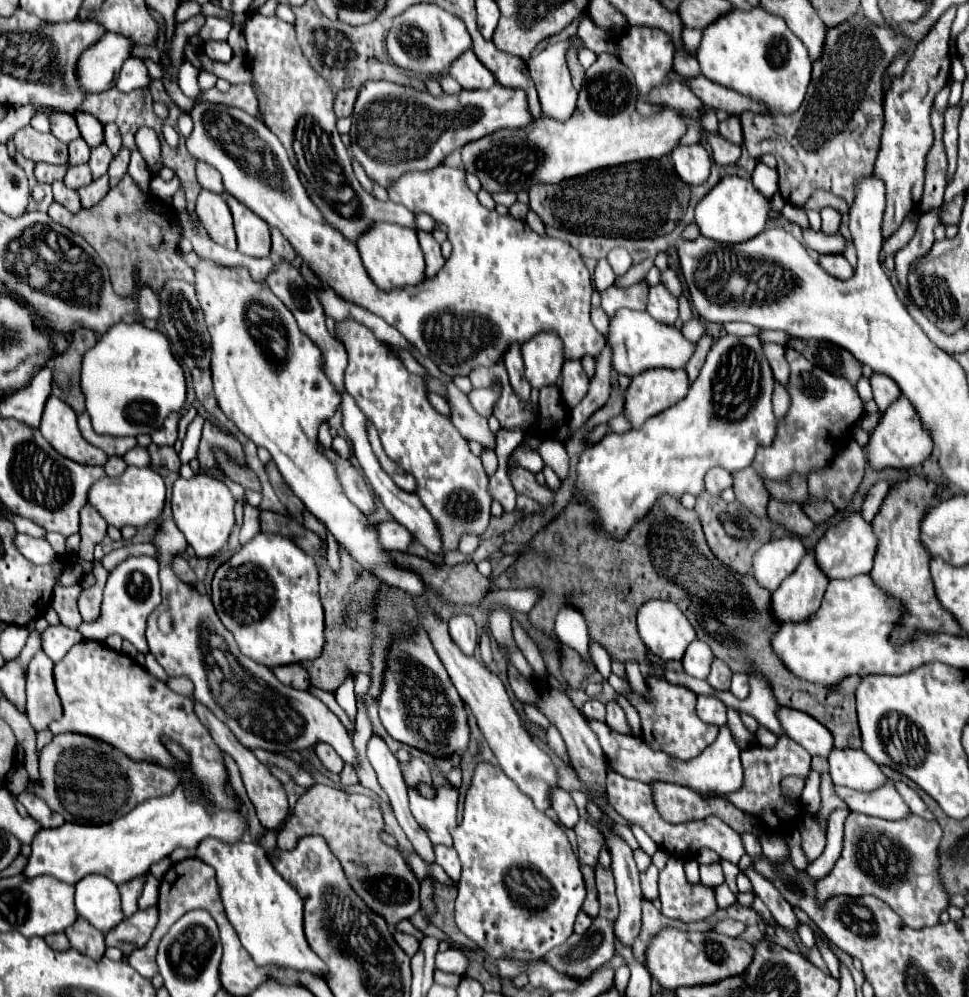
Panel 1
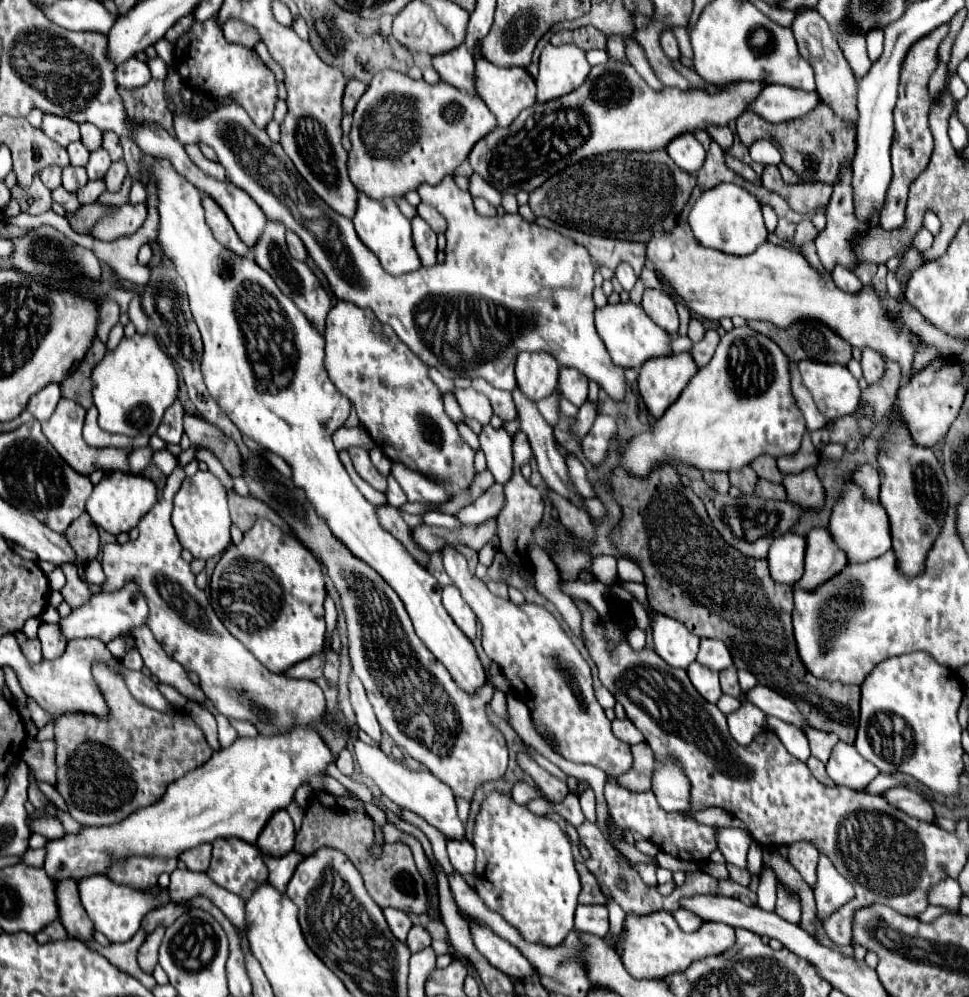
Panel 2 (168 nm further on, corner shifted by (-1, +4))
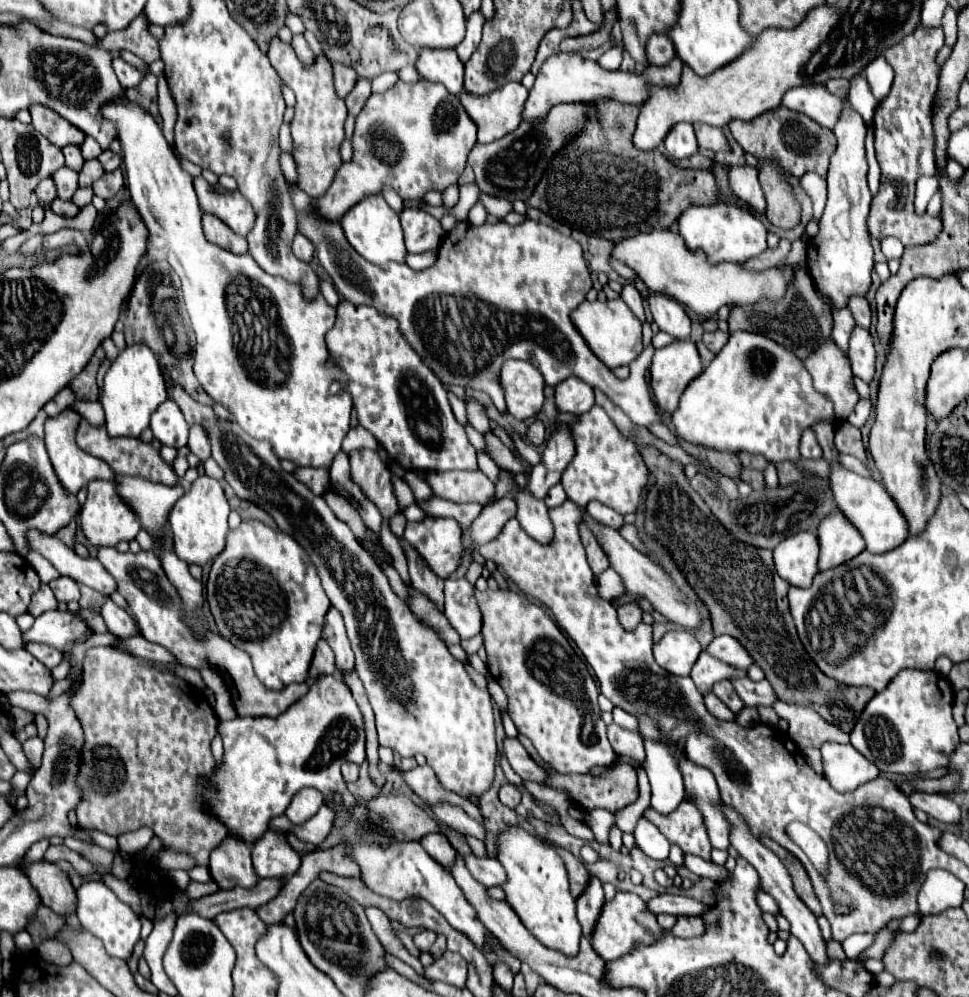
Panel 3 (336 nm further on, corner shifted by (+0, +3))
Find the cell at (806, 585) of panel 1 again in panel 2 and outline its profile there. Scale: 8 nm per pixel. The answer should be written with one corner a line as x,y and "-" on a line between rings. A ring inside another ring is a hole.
815,527
807,535
805,573
799,581
803,589
815,589
847,565
847,553
833,541
827,527

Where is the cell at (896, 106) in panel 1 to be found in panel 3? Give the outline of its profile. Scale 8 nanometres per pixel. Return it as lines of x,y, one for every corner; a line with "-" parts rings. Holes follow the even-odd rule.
918,26
914,34
908,34
902,42
890,46
886,50
886,60
894,68
894,84
890,94
878,104
878,110
874,114
874,132
876,132
876,158
882,168
882,182
878,196
872,198
872,210
868,218
868,230
876,238
884,236
896,236
902,240
904,246
918,246
926,244
936,238
936,234
942,228
940,216
918,216
914,212
914,184
918,176
934,176
936,164
934,164
934,134
932,134
932,102
934,92
938,86
938,74
940,66
936,64
936,52
944,46
944,32
942,28
922,28

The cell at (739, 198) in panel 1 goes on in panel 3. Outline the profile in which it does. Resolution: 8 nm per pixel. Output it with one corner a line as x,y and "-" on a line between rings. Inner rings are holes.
716,202
710,206
690,206
678,218
680,234
688,248
702,248
712,264
718,262
746,262
766,250
766,226
746,208

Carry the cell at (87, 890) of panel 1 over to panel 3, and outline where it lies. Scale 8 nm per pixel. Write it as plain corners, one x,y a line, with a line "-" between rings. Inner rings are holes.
84,880
76,894
78,894
76,916
82,924
82,928
90,930
90,934
94,934
98,940
102,940
102,944
110,956
118,956
118,958
126,960
130,956
134,944
140,938
138,914
126,902
122,902
102,880

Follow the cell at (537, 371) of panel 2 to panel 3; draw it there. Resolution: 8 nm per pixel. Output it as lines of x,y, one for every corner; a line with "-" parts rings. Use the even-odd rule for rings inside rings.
506,360
500,372
508,412
526,420
536,416
544,404
544,378
536,366
522,360

